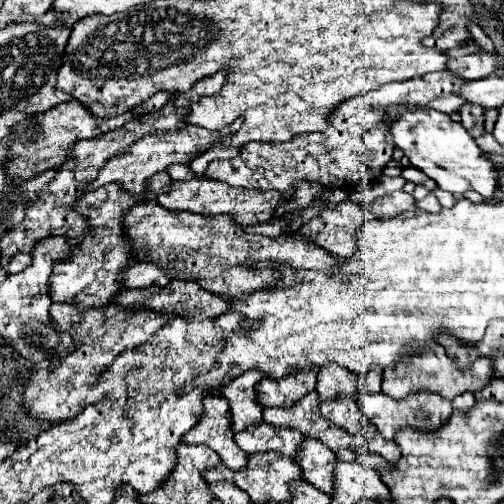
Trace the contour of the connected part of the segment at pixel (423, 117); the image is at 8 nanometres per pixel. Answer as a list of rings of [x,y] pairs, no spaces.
[[[389,108],[389,114],[399,116],[399,120],[391,126],[395,144],[405,152],[409,162],[423,174],[433,178],[441,190],[447,190],[451,194],[465,194],[467,190],[475,190],[485,198],[497,196],[499,176],[503,172],[495,168],[493,160],[485,156],[485,152],[477,146],[475,138],[463,128],[461,122],[453,122],[447,114],[431,108]]]

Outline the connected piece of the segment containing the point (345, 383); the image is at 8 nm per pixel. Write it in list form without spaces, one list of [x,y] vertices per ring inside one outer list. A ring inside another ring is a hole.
[[[333,362],[319,370],[317,388],[315,390],[319,392],[321,402],[327,400],[327,398],[329,400],[337,400],[341,396],[353,396],[353,394],[359,392],[359,388],[357,388],[357,374],[341,372],[341,370],[345,370],[345,368],[339,366],[339,364],[333,364]]]

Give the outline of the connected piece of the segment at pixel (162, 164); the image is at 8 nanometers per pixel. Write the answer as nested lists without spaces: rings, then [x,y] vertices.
[[[237,118],[235,122],[231,122],[229,126],[225,126],[223,130],[205,130],[201,126],[185,126],[181,132],[169,132],[169,134],[151,134],[149,138],[143,138],[141,142],[137,142],[137,146],[133,146],[133,150],[129,150],[129,154],[117,154],[117,158],[111,158],[103,168],[101,174],[89,184],[89,190],[93,188],[101,188],[109,182],[119,182],[121,186],[125,186],[125,190],[133,192],[133,194],[141,194],[149,180],[157,174],[157,172],[165,172],[169,166],[173,164],[189,164],[199,156],[199,148],[213,148],[217,144],[221,144],[221,140],[225,136],[235,134],[241,128],[243,120]]]

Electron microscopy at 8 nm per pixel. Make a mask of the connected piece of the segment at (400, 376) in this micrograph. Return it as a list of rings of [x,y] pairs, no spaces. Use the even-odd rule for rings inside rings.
[[[427,346],[427,356],[423,360],[413,360],[411,364],[397,364],[397,366],[391,366],[391,368],[385,368],[383,370],[383,392],[389,394],[391,398],[395,400],[401,400],[413,392],[419,392],[419,390],[429,390],[433,394],[439,394],[443,398],[449,398],[453,400],[455,396],[463,394],[463,392],[479,392],[485,388],[485,384],[489,384],[493,380],[493,360],[483,356],[483,358],[477,358],[471,368],[457,368],[455,362],[451,358],[447,358],[445,354],[445,348],[443,346]]]

